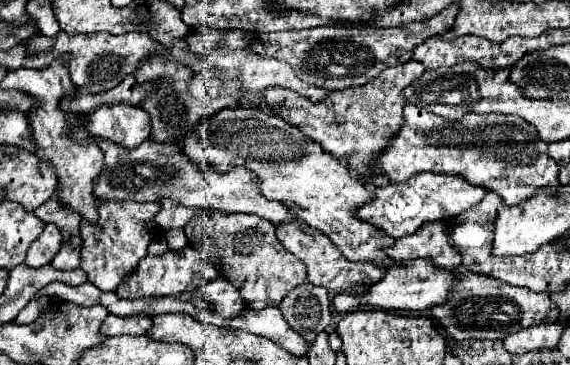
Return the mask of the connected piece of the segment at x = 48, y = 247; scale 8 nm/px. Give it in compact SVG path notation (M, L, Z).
M46 225L42 235L34 241L34 245L30 245L26 265L44 267L46 263L52 261L52 257L58 253L60 247L62 247L62 235L60 235L58 227L56 225Z

